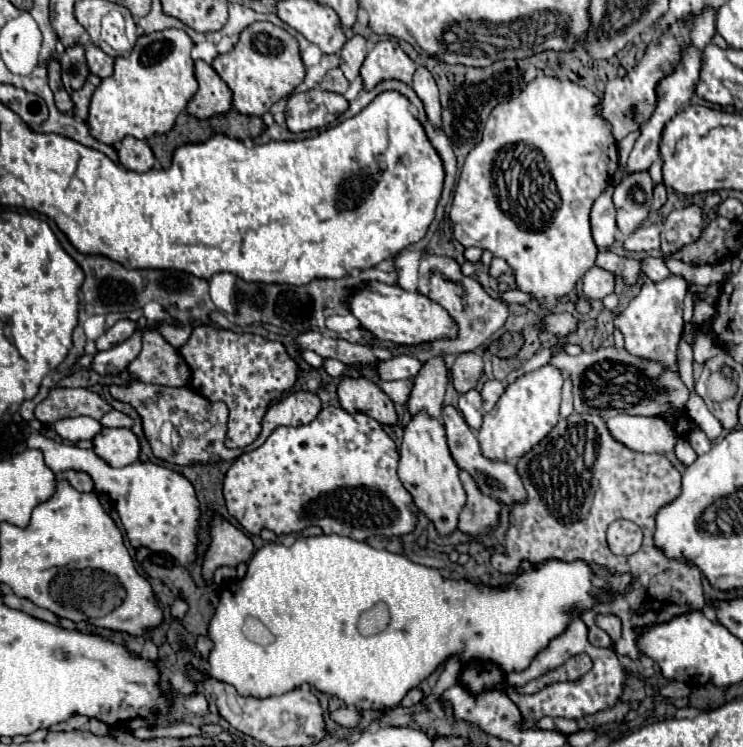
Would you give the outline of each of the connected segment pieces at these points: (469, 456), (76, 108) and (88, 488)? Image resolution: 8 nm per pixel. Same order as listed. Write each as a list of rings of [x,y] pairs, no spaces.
[[[445,404],[443,406],[443,426],[445,426],[445,432],[447,432],[447,444],[449,444],[449,450],[451,450],[451,456],[455,460],[455,464],[465,470],[467,474],[471,474],[471,478],[475,480],[477,488],[497,500],[499,504],[505,504],[505,506],[515,506],[515,504],[523,504],[527,500],[527,490],[521,482],[521,476],[517,472],[517,468],[509,462],[493,462],[493,460],[487,460],[481,450],[479,450],[479,442],[477,442],[477,436],[471,432],[471,428],[467,426],[467,422],[463,420],[463,416],[459,414],[459,410],[451,404]]]
[[[93,74],[87,76],[85,84],[81,90],[75,90],[71,92],[71,100],[73,100],[73,114],[79,118],[79,120],[85,120],[87,118],[87,112],[89,112],[89,100],[91,100],[91,94],[95,90],[95,86],[99,84],[101,80]]]
[[[65,470],[63,474],[57,474],[57,480],[67,480],[75,490],[79,492],[93,492],[95,484],[93,478],[87,472],[79,472],[79,470]]]

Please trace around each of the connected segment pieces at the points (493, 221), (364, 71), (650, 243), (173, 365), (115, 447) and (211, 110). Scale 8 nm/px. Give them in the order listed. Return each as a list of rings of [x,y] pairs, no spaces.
[[[535,78],[513,100],[493,108],[483,140],[465,158],[451,206],[455,238],[467,248],[475,246],[501,256],[515,270],[517,288],[531,294],[545,314],[569,296],[583,272],[595,266],[597,246],[591,238],[589,212],[595,198],[609,186],[619,168],[617,142],[605,120],[597,116],[599,98],[583,86],[557,78]]]
[[[381,40],[365,58],[361,66],[361,78],[365,90],[373,90],[383,80],[399,80],[409,86],[415,68],[417,66],[413,60],[393,40]]]
[[[641,226],[623,240],[623,248],[631,252],[649,252],[659,248],[659,226]]]
[[[155,330],[143,334],[141,354],[127,366],[131,376],[139,382],[189,388],[191,370],[181,354]]]
[[[103,428],[93,438],[93,444],[97,456],[115,468],[129,466],[139,460],[141,442],[129,428]]]
[[[195,60],[195,78],[199,82],[199,90],[187,104],[187,112],[191,116],[209,118],[231,108],[231,90],[209,64]]]

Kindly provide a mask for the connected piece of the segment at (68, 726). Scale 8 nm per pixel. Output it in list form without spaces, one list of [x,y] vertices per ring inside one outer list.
[[[75,714],[75,716],[71,716],[69,720],[57,724],[55,730],[83,730],[87,724],[89,724],[89,718],[87,718],[87,716],[79,716],[79,714]]]

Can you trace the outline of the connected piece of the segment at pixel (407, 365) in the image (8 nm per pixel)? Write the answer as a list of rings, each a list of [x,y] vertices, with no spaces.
[[[395,356],[379,364],[381,380],[401,380],[401,378],[415,378],[421,370],[421,362],[413,356]]]

